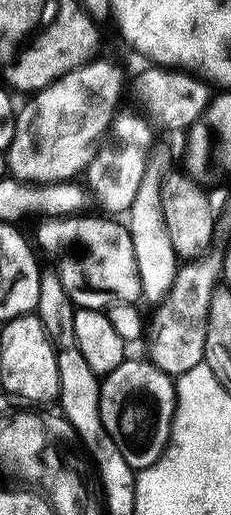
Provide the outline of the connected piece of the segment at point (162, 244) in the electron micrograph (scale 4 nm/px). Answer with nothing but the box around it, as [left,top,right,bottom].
[126,142,180,304]

